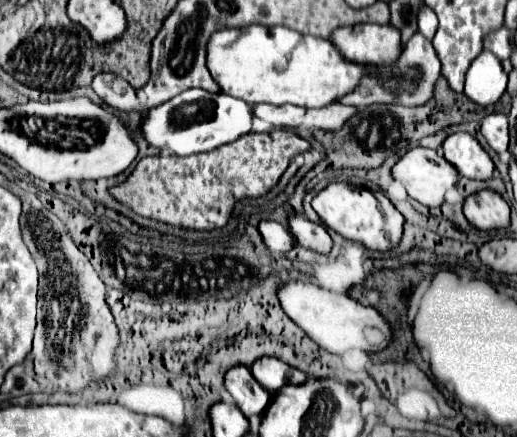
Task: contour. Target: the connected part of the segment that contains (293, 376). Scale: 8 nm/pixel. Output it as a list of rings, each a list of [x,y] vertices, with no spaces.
[[[263,356],[257,358],[251,364],[251,374],[255,376],[255,380],[259,384],[263,384],[263,388],[267,392],[277,392],[279,388],[287,386],[287,384],[303,384],[303,380],[307,380],[307,374],[291,368],[289,364],[271,358],[271,356]]]

